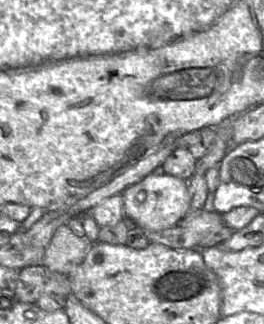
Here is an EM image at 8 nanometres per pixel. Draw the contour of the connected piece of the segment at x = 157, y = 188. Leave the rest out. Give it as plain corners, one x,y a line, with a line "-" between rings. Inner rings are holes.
155,171
143,179
128,186
123,192
124,217
133,226
144,231
161,231
174,226
190,210
191,198
188,190
188,181

